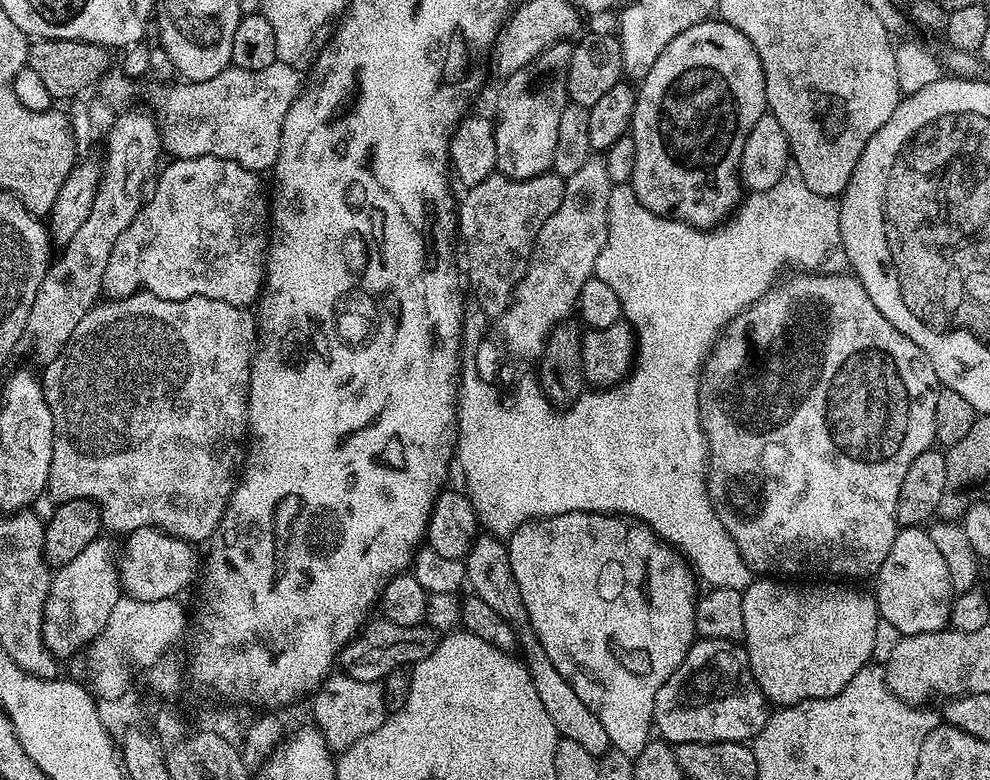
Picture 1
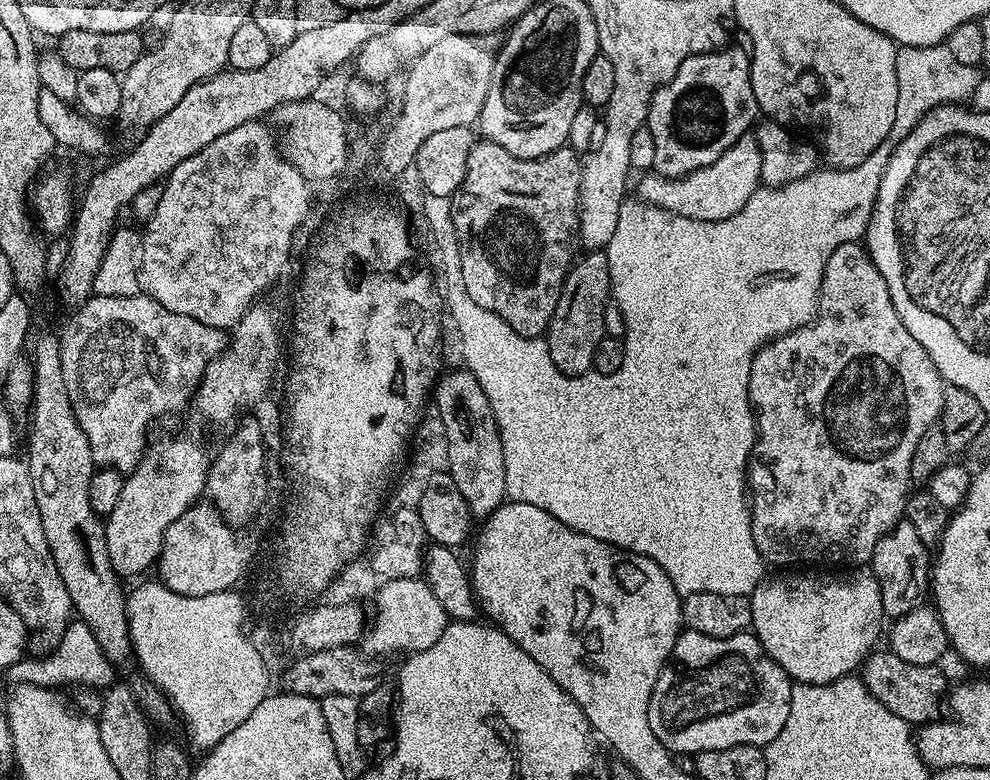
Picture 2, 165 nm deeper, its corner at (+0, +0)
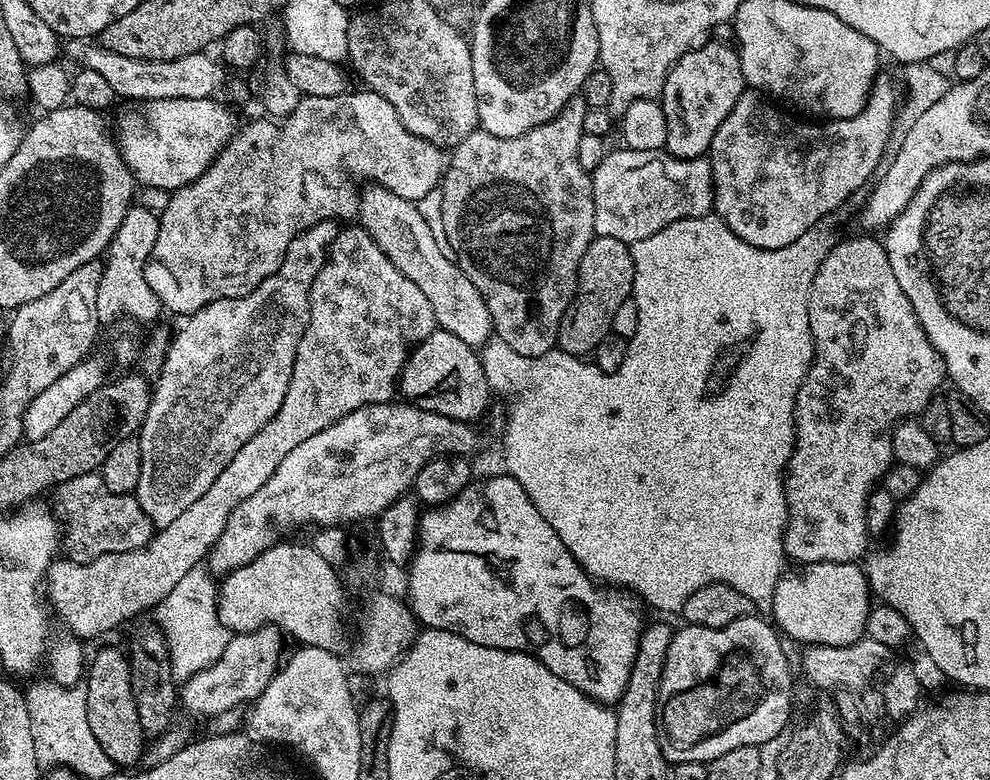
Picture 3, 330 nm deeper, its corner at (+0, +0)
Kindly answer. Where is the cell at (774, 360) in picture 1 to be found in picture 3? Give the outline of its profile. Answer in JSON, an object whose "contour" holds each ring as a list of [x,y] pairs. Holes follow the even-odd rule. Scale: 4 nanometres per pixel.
{"contour":[[[860,234],[864,236],[852,236],[849,240],[833,243],[832,248],[826,254],[818,274],[814,274],[814,282],[810,290],[810,298],[806,305],[807,319],[812,321],[812,365],[804,375],[802,386],[796,395],[796,445],[792,447],[792,457],[788,460],[788,466],[784,473],[784,493],[788,503],[788,524],[784,528],[784,554],[789,561],[797,560],[797,565],[821,564],[822,562],[842,562],[843,564],[855,564],[865,559],[869,551],[870,533],[868,531],[868,495],[873,488],[883,481],[888,469],[892,467],[892,441],[890,433],[897,424],[909,419],[919,417],[943,384],[946,384],[946,371],[944,359],[940,352],[930,342],[926,330],[918,322],[914,314],[914,306],[910,306],[910,298],[898,286],[898,278],[894,278],[894,266],[890,266],[888,249],[883,243],[875,240],[875,235]]]}

